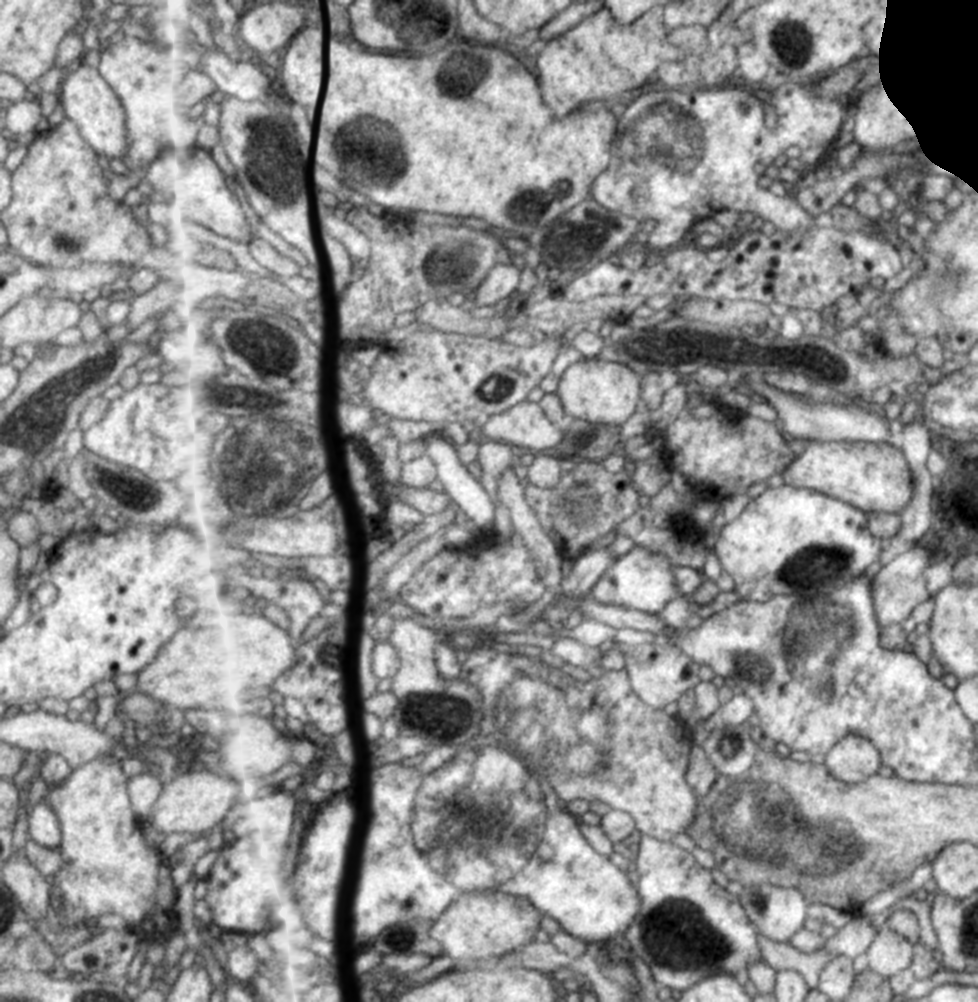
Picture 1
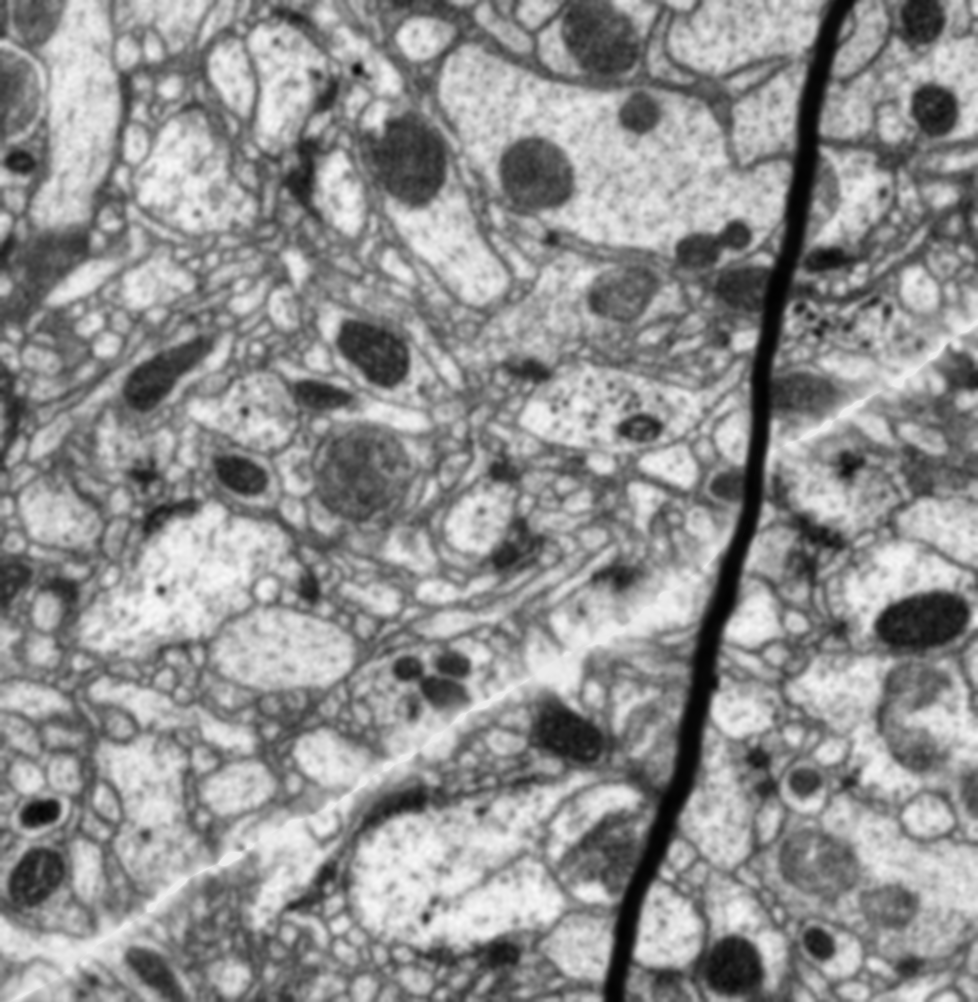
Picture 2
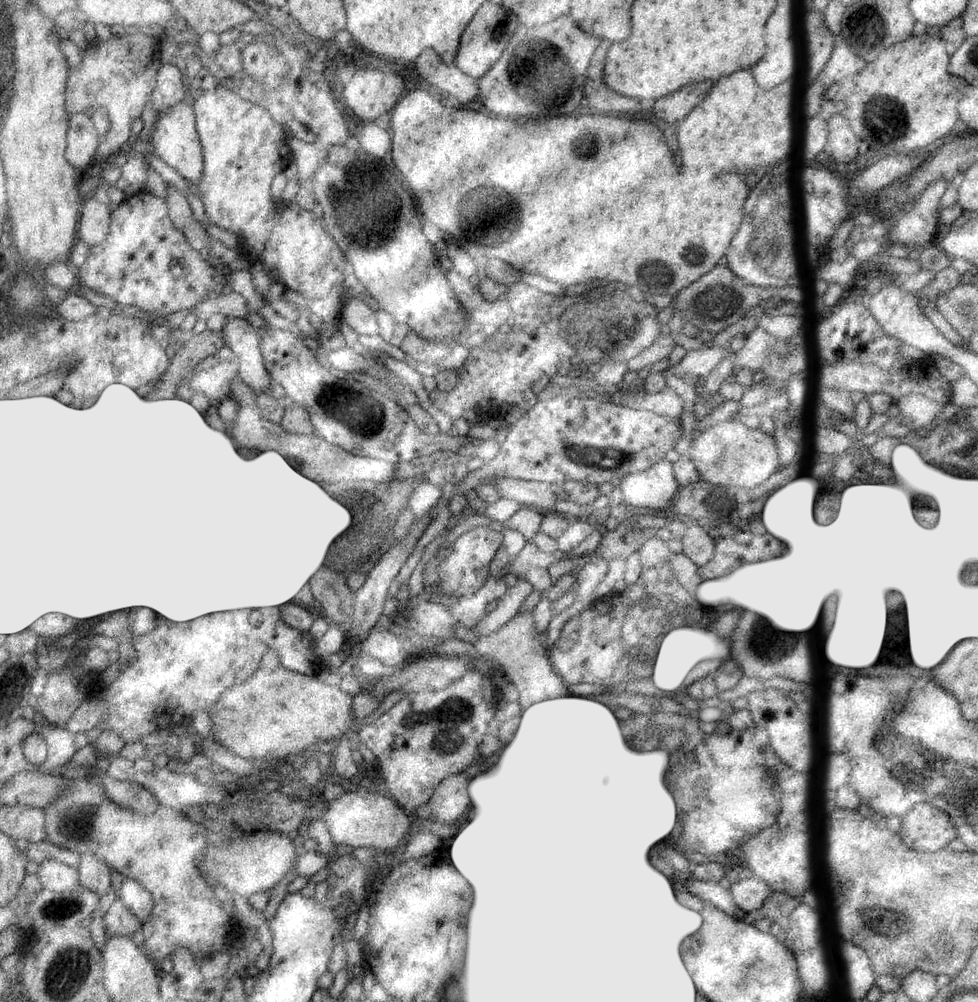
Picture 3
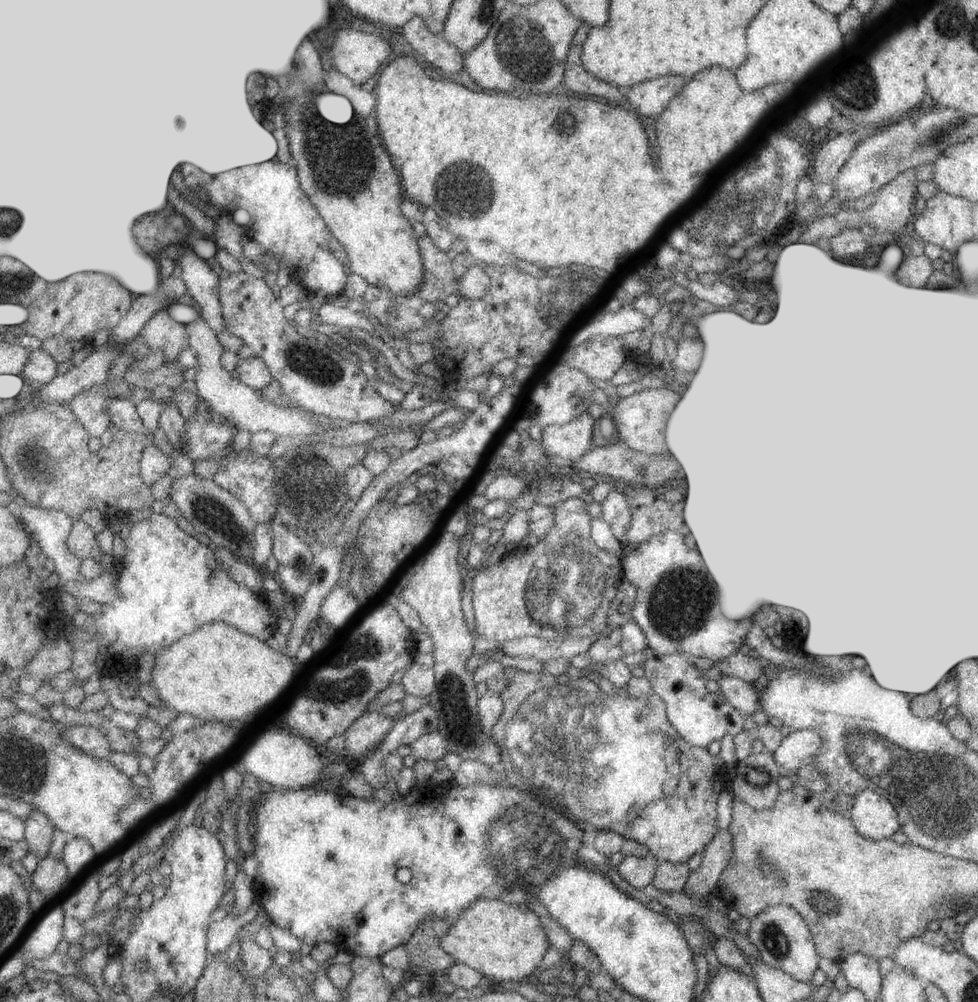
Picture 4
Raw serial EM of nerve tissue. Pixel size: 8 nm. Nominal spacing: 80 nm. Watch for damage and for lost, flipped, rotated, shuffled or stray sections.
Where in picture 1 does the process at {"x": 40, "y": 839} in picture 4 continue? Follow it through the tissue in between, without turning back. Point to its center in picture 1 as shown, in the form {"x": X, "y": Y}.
{"x": 0, "y": 806}

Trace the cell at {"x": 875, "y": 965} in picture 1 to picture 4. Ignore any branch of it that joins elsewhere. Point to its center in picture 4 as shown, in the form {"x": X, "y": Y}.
{"x": 902, "y": 997}

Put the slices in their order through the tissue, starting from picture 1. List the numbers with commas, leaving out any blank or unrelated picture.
1, 2, 3, 4

